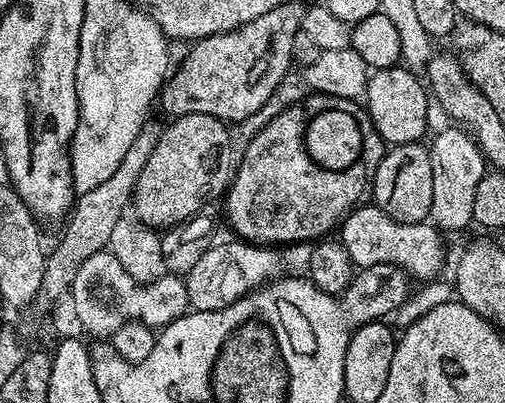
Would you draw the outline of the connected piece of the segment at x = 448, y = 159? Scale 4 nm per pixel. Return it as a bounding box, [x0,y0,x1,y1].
[427,128,487,234]

